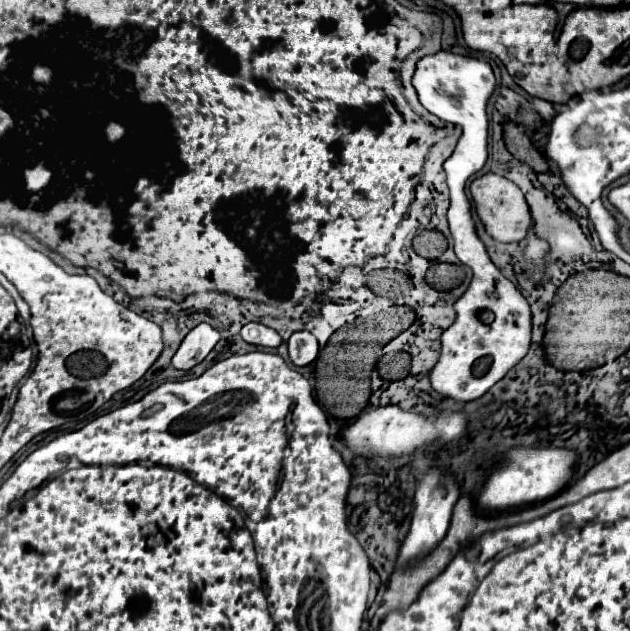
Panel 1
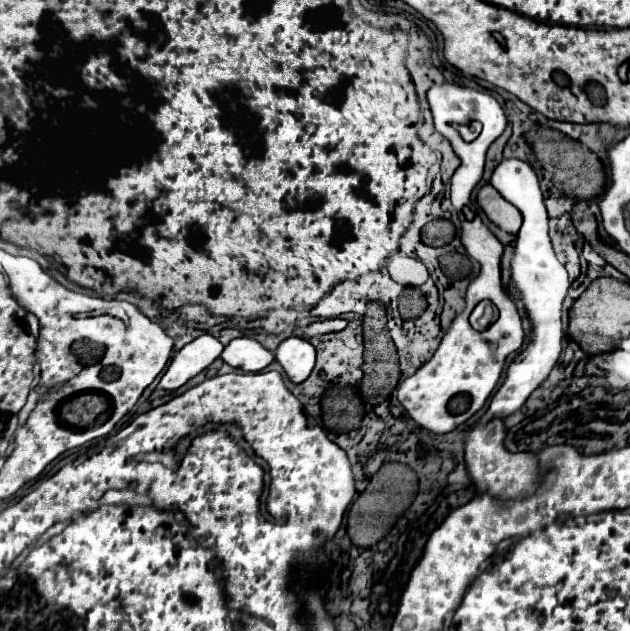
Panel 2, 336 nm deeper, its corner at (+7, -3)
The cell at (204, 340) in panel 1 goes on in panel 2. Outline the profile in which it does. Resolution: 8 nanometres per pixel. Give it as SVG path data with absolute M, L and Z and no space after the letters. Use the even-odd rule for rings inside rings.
M209 333L197 337L189 345L185 345L181 351L175 353L167 373L161 377L161 387L167 391L175 391L181 385L185 385L191 377L195 377L199 371L209 367L223 351L223 345Z

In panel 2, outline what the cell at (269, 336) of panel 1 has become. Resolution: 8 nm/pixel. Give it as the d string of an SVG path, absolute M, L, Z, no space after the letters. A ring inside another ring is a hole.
M239 337L233 339L229 345L225 345L221 359L235 369L257 373L263 371L267 365L271 365L275 357L259 341L251 337Z

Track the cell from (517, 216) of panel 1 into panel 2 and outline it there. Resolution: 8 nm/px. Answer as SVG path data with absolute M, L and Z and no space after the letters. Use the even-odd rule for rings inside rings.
M485 185L479 189L477 193L477 203L483 207L483 211L487 213L487 217L501 227L507 233L517 233L523 217L519 215L519 209L515 209L515 205L511 205L509 201L505 201L499 191L491 185Z

